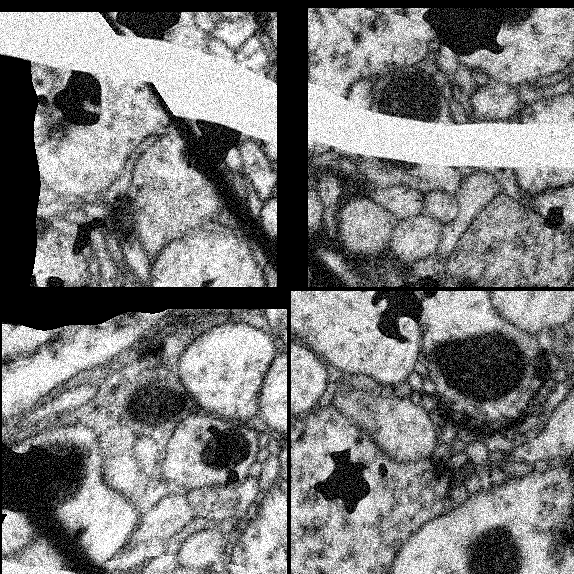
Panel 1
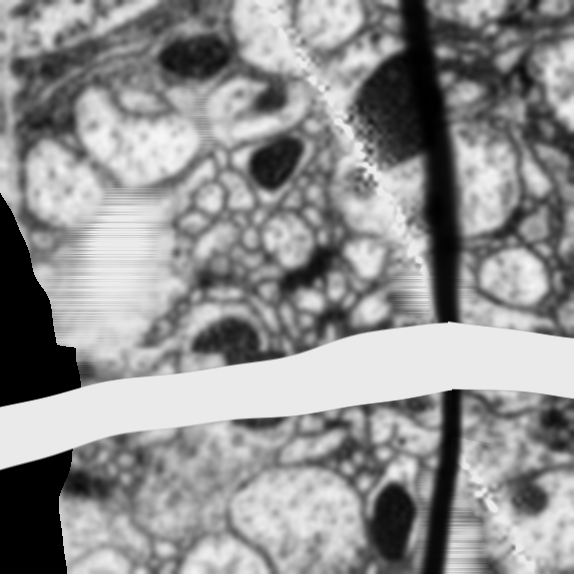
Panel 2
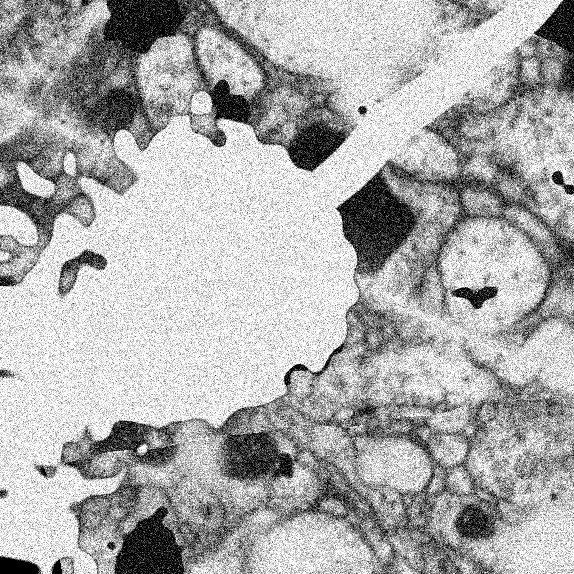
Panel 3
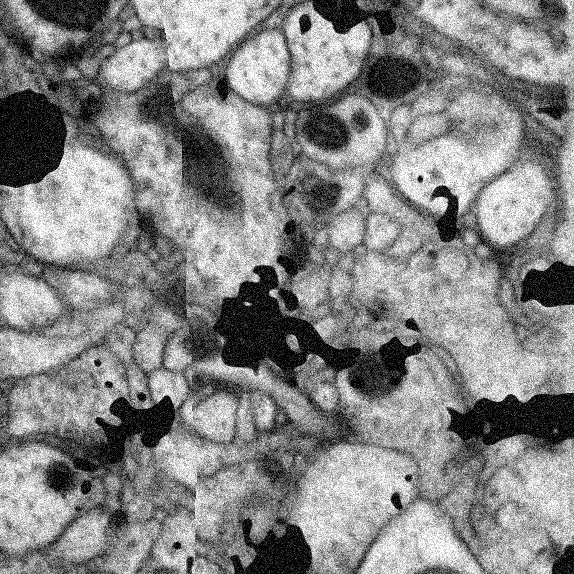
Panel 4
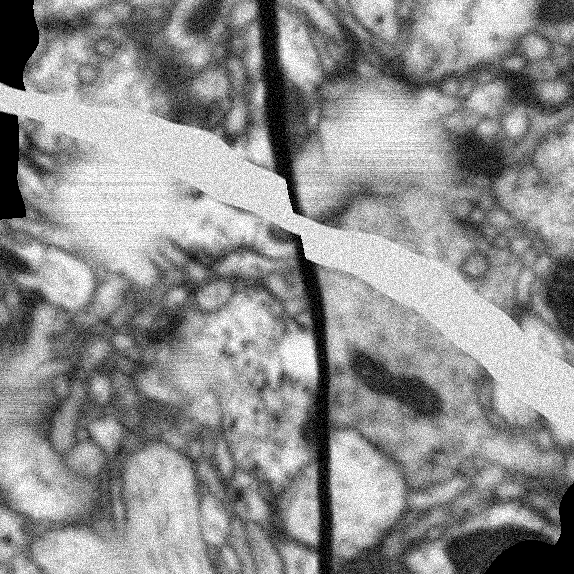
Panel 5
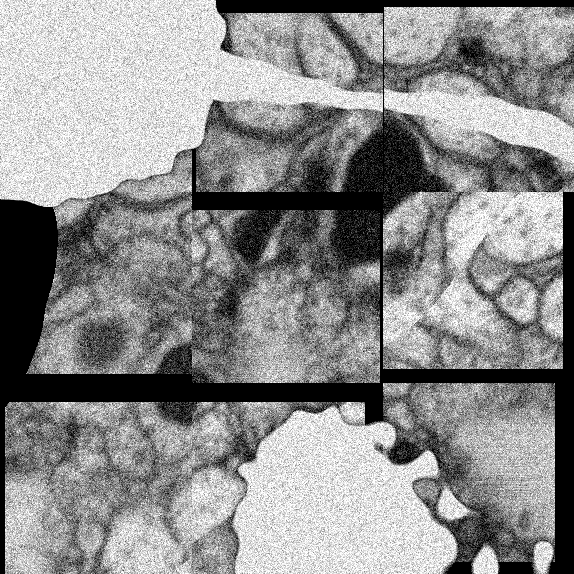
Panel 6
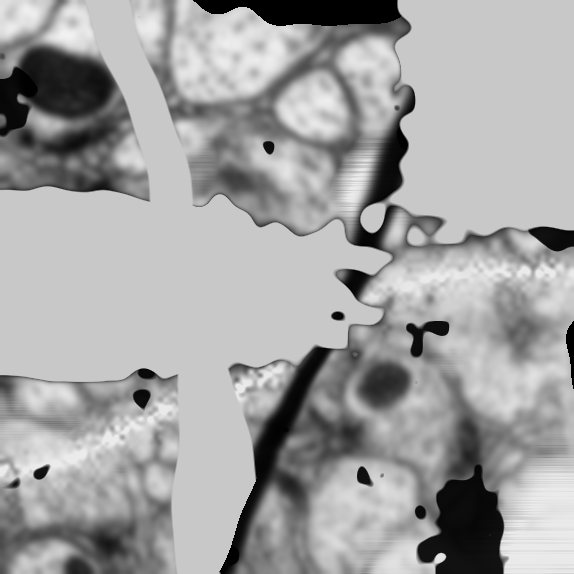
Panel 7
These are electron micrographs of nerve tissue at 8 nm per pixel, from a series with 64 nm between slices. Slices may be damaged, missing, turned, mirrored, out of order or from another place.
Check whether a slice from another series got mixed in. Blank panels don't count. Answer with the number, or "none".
5

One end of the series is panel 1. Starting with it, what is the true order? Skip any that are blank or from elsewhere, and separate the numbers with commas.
1, 7, 4, 2, 6, 3

